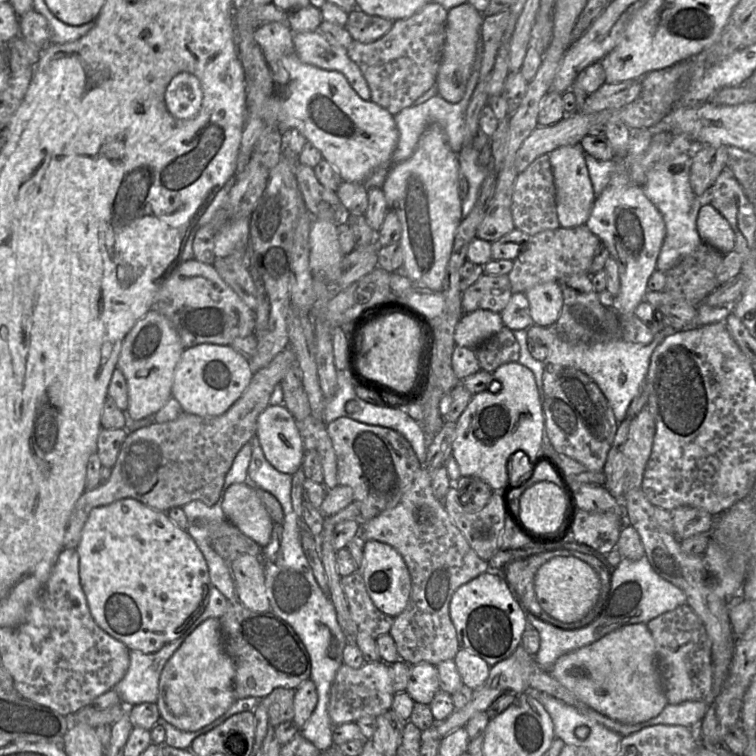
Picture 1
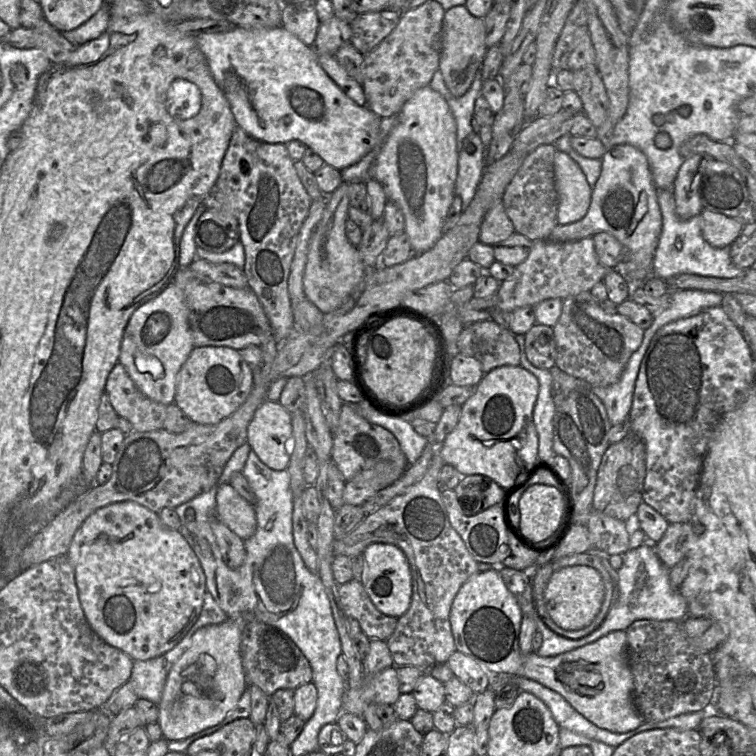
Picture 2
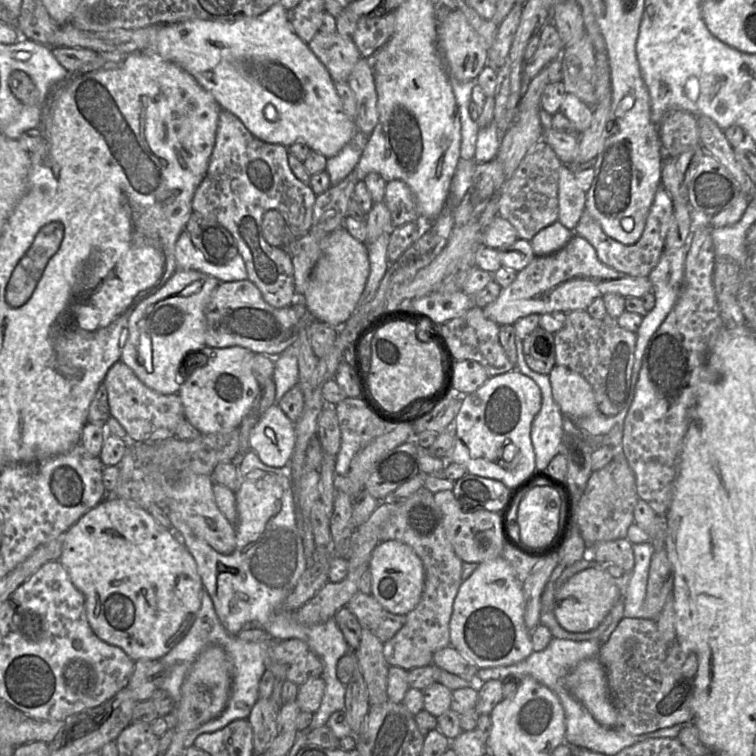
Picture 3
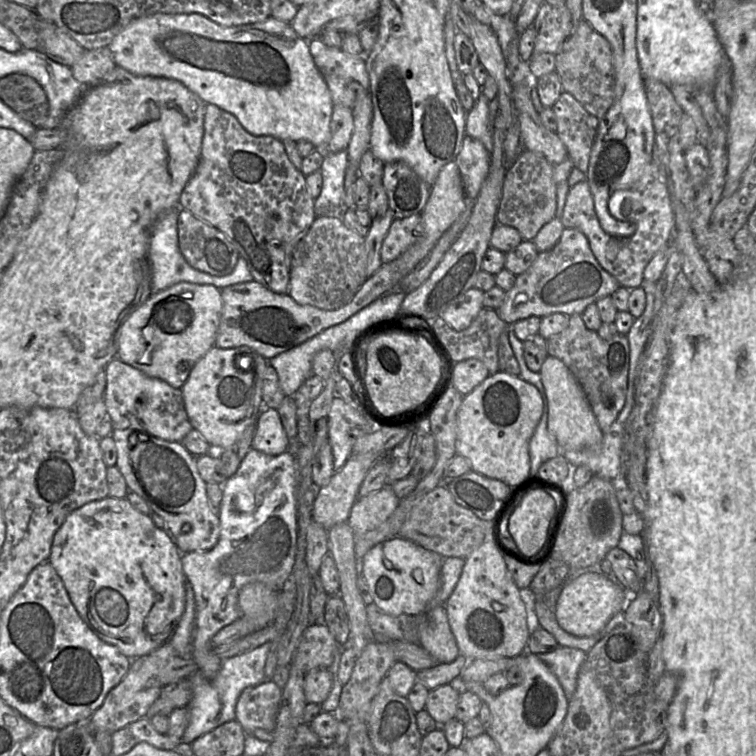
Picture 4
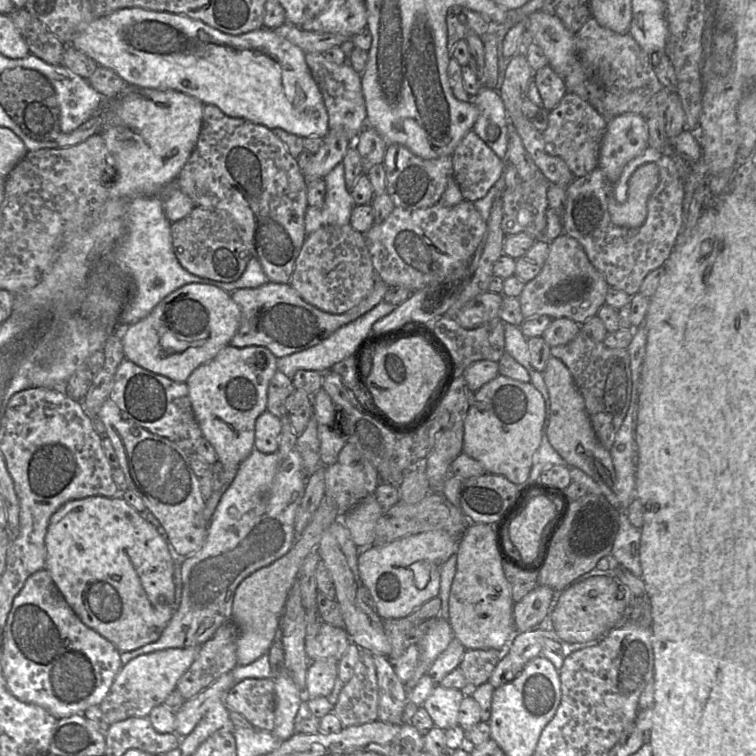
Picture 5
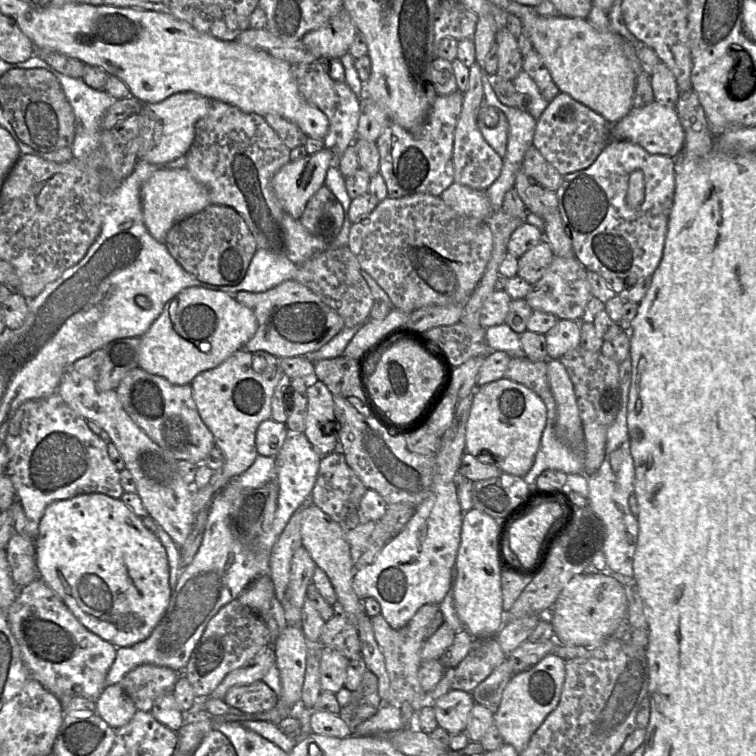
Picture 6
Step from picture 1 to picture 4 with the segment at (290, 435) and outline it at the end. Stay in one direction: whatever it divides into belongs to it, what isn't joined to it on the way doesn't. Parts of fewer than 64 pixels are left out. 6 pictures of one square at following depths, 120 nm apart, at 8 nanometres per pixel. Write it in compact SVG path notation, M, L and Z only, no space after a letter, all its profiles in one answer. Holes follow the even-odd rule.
M264 409L259 415L252 448L273 456L289 449L289 439L277 409Z

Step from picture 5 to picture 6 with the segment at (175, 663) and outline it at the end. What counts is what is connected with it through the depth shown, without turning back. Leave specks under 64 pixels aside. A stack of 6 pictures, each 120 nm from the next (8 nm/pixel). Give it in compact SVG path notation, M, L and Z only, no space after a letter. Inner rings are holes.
M142 664L129 671L118 684L132 699L138 711L150 712L159 697L173 692L174 685L181 673L168 667Z

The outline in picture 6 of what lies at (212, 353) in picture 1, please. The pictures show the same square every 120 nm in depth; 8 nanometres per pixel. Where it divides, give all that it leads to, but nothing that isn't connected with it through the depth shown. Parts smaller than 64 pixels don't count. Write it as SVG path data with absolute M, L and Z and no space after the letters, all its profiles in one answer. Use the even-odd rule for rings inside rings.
M240 349L229 356L224 362L215 368L206 370L198 374L191 382L193 399L198 409L198 413L203 422L213 434L215 445L224 456L224 465L217 471L213 471L210 482L203 488L193 490L193 512L197 515L207 504L210 504L214 496L232 480L246 471L255 461L258 453L256 448L256 431L264 420L271 418L272 396L284 375L279 359L265 351L250 352Z

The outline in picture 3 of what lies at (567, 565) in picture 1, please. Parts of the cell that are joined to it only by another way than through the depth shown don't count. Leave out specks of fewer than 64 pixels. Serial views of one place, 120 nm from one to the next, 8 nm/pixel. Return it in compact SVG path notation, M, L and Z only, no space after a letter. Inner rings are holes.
M584 569L569 578L558 590L554 614L558 623L569 632L588 632L599 626L621 597L618 579L606 570Z

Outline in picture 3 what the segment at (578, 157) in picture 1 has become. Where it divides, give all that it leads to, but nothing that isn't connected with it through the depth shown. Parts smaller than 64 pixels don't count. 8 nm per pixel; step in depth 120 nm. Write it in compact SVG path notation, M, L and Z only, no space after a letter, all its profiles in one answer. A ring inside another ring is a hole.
M562 164L559 173L558 220L570 230L577 226L586 207L587 196L577 182L574 170Z

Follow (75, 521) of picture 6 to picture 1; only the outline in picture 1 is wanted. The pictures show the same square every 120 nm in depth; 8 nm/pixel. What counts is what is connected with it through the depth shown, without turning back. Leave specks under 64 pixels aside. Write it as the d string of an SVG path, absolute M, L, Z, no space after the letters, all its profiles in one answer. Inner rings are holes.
M125 498L105 506L96 507L89 514L76 549L79 555L80 583L94 621L110 636L125 644L129 650L138 650L145 654L158 652L165 645L182 637L204 613L208 605L211 588L214 586L211 583L205 557L187 530L178 527L169 518L167 512L155 510L133 498Z

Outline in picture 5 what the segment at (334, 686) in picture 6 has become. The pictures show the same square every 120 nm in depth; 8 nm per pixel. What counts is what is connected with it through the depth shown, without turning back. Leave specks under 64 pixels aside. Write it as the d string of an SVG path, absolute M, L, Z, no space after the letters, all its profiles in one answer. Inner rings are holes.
M318 659L311 661L306 683L306 699L329 697L338 679L338 661Z

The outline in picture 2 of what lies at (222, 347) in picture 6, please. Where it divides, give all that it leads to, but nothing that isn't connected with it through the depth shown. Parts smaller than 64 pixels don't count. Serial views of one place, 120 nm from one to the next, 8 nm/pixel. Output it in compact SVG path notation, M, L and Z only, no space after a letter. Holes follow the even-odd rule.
M195 259L188 267L209 277L216 283L237 289L248 288L248 280L243 269L234 264L211 263L204 259ZM172 282L130 316L122 337L119 363L146 397L169 405L175 401L178 373L193 348L185 296Z

